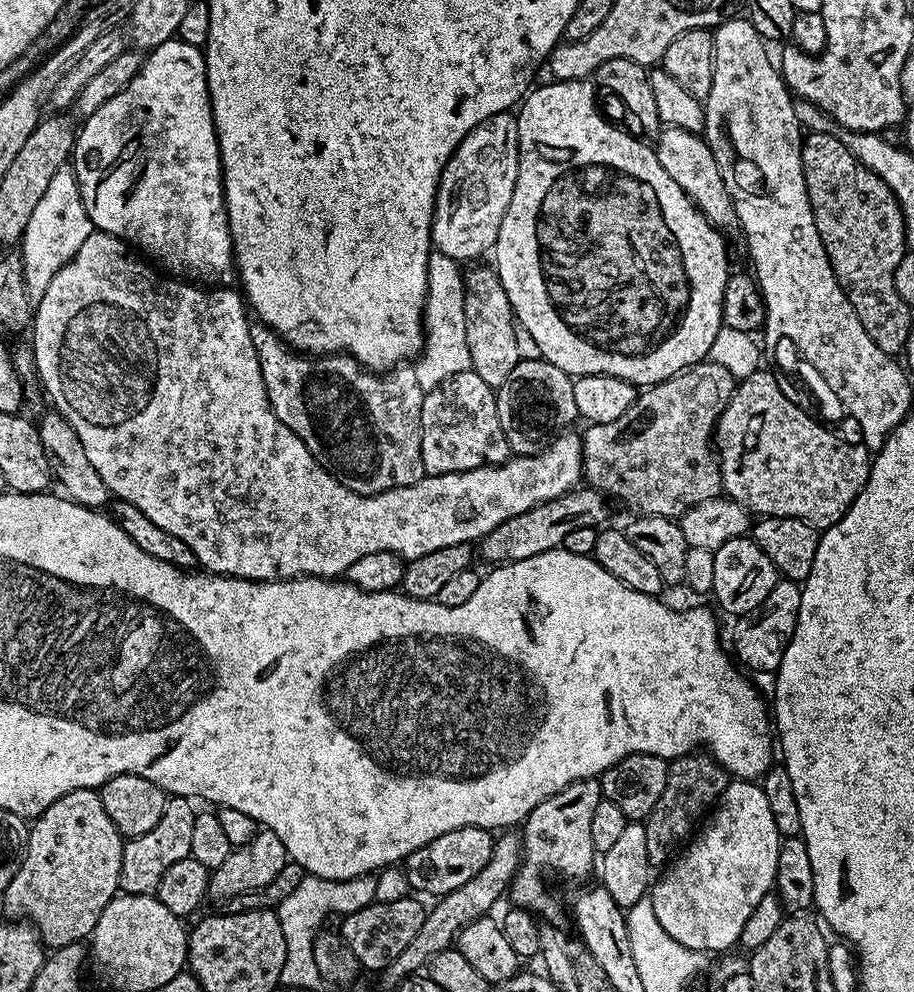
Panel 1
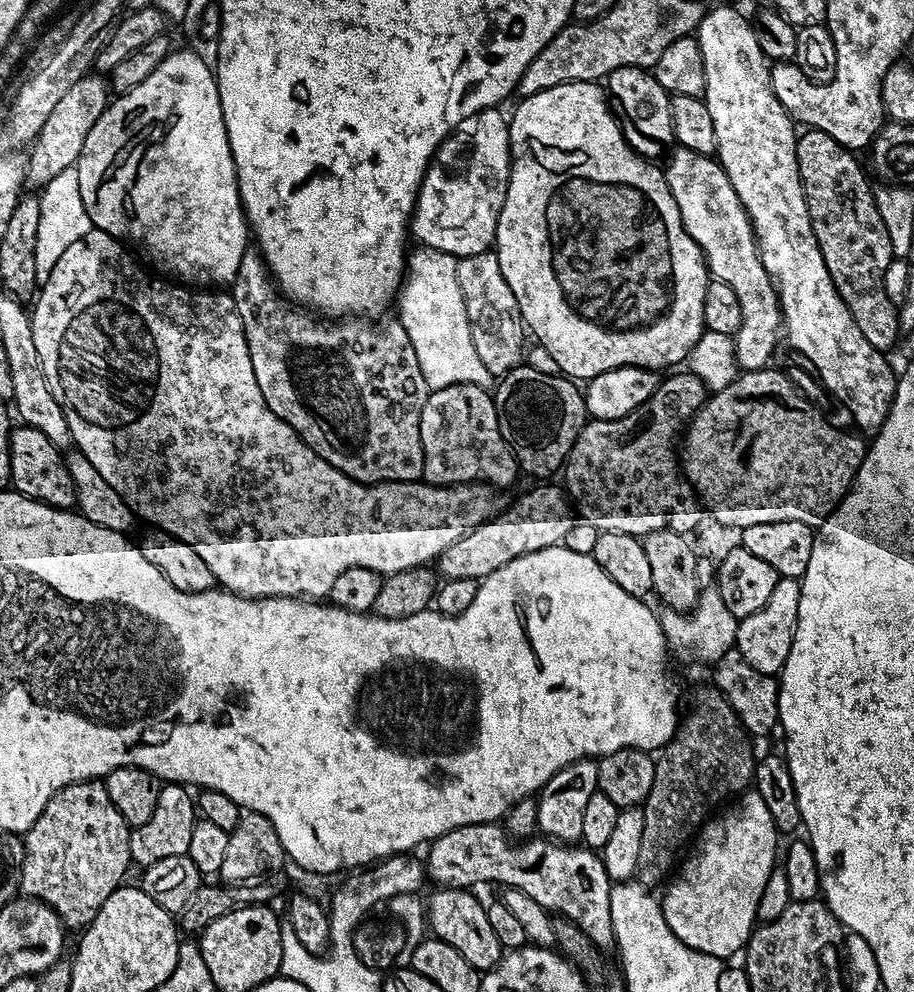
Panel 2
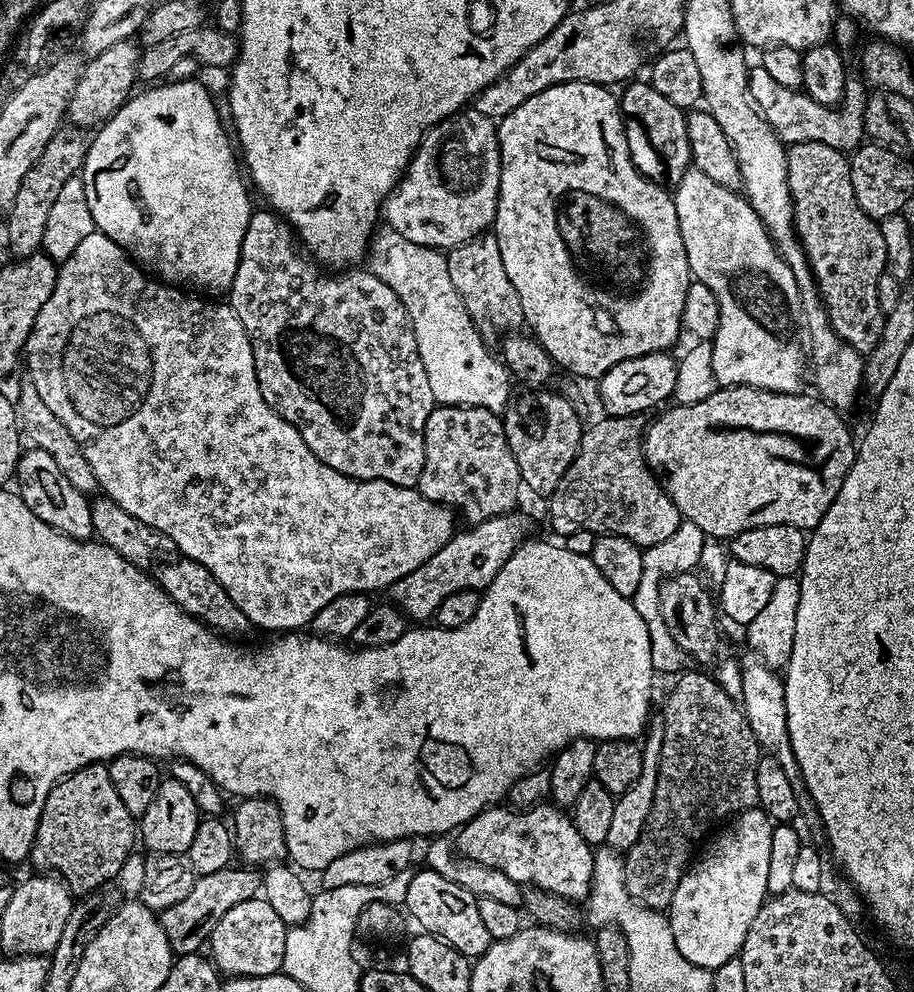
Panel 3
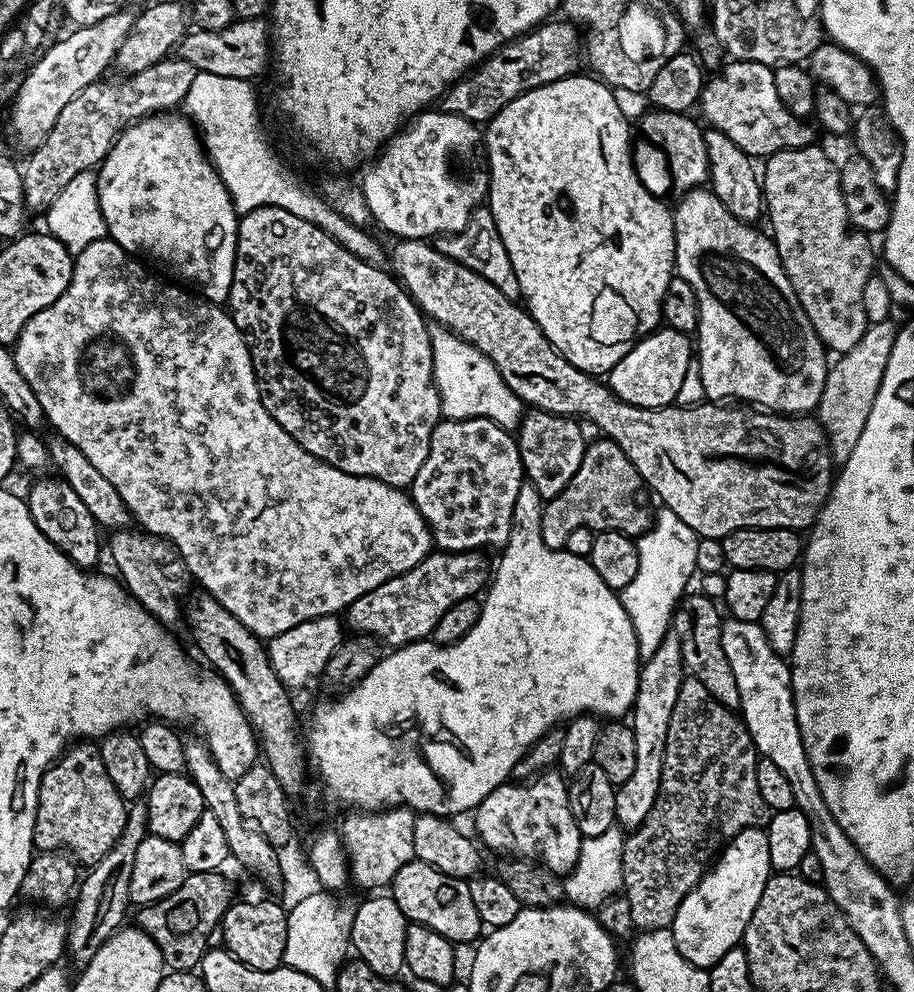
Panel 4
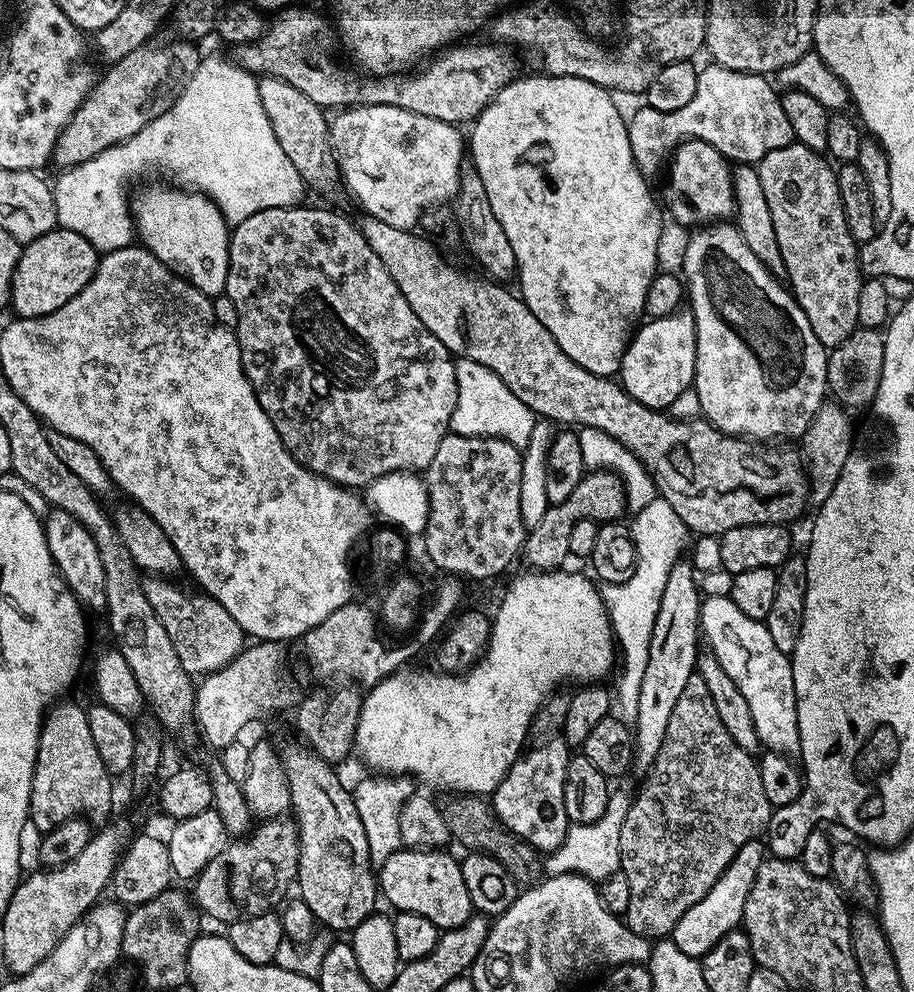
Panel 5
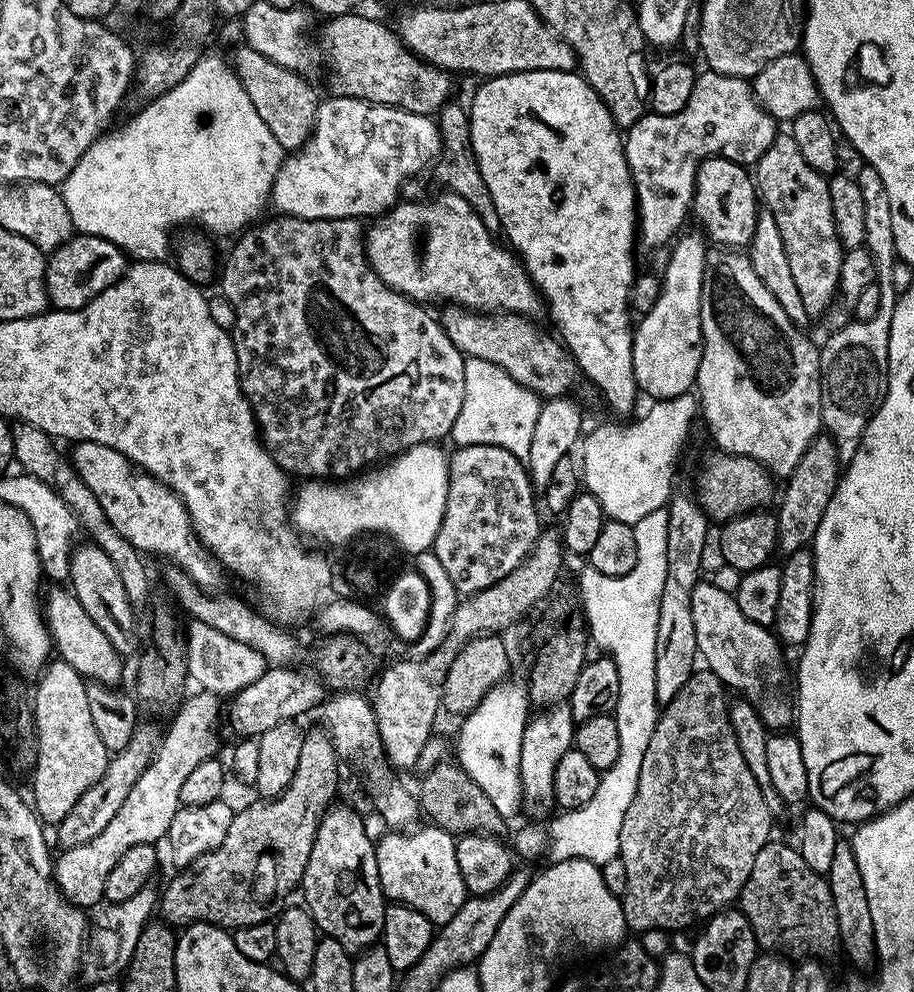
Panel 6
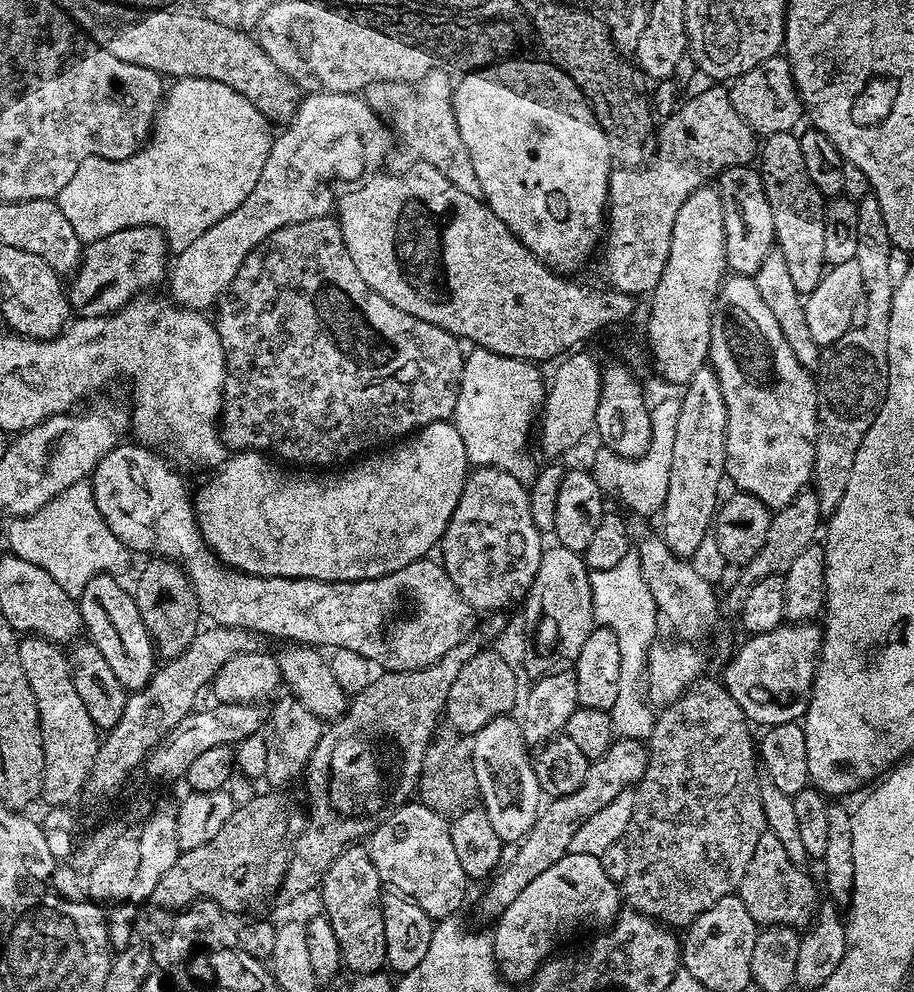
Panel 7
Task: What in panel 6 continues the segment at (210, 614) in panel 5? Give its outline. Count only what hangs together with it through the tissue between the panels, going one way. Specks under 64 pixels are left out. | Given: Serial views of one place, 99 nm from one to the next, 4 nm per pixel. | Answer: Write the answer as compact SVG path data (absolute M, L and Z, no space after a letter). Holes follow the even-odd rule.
M193 619L186 628L187 644L185 658L188 660L188 676L197 680L199 687L220 696L238 694L246 686L250 686L261 678L266 669L266 661L261 653L255 652L237 638L227 637L226 634L212 629L208 625Z

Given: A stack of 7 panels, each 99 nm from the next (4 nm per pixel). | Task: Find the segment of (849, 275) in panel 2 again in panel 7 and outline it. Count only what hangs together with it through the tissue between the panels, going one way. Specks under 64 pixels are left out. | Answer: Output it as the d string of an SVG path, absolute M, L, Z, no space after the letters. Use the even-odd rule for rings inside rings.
M795 131L779 132L767 137L758 152L758 171L762 178L762 186L766 190L766 198L770 198L770 210L774 210L774 230L776 231L776 248L786 258L786 267L790 270L794 286L802 294L809 294L826 271L826 234L824 233L825 197L810 182L810 174L806 174L806 162L802 162L802 146L799 135Z

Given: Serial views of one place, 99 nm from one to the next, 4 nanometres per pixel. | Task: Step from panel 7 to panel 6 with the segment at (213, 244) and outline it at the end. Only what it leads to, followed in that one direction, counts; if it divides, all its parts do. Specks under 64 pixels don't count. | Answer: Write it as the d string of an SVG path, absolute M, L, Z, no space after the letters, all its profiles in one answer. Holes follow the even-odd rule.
M333 95L332 100L324 100L319 110L316 111L316 128L312 131L312 137L308 143L304 145L302 150L296 150L291 153L281 164L278 174L275 176L274 186L272 187L272 195L270 202L275 206L276 212L285 216L293 216L294 218L306 218L307 220L333 220L334 218L365 218L364 216L379 217L388 211L393 204L397 203L400 187L404 184L407 176L412 176L415 172L420 172L428 163L431 165L433 161L439 157L442 147L440 138L439 123L432 116L423 116L422 114L414 114L407 112L401 108L391 108L385 104L371 104L365 100L358 98L346 98L345 96Z

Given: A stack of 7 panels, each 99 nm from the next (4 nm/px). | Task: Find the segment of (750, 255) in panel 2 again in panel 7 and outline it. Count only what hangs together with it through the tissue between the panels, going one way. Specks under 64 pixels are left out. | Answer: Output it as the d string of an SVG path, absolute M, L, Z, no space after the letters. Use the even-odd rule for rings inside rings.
M728 274L716 296L716 309L712 312L710 350L708 360L718 374L722 398L726 402L728 429L726 450L728 466L726 476L742 492L756 496L769 510L785 508L799 492L813 483L816 467L816 435L818 434L817 381L794 358L790 342L786 342L773 312L758 295L758 286L750 276Z

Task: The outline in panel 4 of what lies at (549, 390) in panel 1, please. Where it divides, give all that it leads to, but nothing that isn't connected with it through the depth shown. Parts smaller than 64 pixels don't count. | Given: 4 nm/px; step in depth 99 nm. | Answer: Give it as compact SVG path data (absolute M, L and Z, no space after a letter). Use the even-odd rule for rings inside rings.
M532 408L521 416L515 437L527 483L535 486L541 501L547 502L562 494L570 478L578 474L578 466L582 466L586 441L582 438L580 420Z

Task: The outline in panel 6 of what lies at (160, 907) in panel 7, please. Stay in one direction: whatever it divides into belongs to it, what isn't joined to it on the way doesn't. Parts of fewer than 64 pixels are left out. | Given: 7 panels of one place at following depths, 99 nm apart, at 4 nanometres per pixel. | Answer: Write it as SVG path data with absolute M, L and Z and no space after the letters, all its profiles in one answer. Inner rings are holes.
M321 727L318 728L305 733L294 778L281 796L268 798L268 808L252 808L252 812L246 812L241 807L240 811L244 816L237 811L236 815L240 820L233 816L236 824L230 822L232 836L226 836L213 852L195 860L176 874L180 876L169 882L168 889L162 892L162 908L164 904L164 918L167 921L173 925L180 924L179 926L189 922L207 922L219 924L225 930L267 924L277 915L278 909L285 903L283 900L295 887L299 887L309 861L310 850L316 840L317 827L322 816L335 801L333 798L338 788L340 759L329 733Z

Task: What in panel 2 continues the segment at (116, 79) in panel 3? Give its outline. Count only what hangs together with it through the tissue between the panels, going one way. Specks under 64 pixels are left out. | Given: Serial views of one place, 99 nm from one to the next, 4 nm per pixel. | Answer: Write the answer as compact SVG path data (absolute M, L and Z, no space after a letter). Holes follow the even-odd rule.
M89 74L70 86L69 92L58 101L54 110L50 110L50 118L46 118L42 130L30 145L32 153L27 153L28 169L24 175L29 189L42 190L50 178L62 174L62 170L75 168L76 159L82 154L82 145L86 143L86 134L90 134L94 122L98 122L109 103L110 84L103 75Z

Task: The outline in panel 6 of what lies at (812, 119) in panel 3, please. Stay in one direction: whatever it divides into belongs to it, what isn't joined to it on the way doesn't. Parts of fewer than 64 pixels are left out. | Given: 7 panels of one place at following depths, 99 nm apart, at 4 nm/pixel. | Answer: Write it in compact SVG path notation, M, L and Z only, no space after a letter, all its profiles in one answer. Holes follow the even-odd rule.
M711 70L697 75L693 93L686 106L669 116L645 114L637 124L627 129L623 137L624 157L632 175L636 191L636 215L638 217L638 244L644 248L660 248L671 245L677 239L684 219L689 219L692 195L696 193L696 165L707 156L721 156L736 164L754 166L770 150L778 135L778 121L756 101L752 85L745 77L727 76Z

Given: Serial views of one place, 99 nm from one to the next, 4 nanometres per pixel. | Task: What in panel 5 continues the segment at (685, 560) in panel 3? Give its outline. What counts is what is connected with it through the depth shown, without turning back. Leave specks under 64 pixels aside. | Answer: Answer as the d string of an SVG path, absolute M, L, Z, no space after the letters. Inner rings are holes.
M657 498L631 517L630 527L638 562L634 574L621 584L604 584L600 596L612 620L612 635L618 645L618 672L620 677L614 687L614 700L625 717L634 718L638 714L638 696L642 690L642 678L646 675L646 662L650 662L650 638L654 634L654 618L658 618L658 602L666 590L666 580L670 570L681 563L684 547L688 544L690 529L674 514L670 502Z

